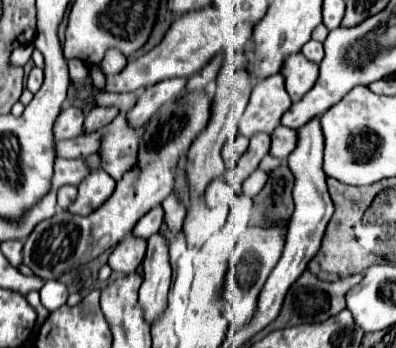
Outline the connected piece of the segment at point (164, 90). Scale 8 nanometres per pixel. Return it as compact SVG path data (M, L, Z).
M174 78L174 80L166 80L166 82L158 82L150 88L144 90L144 94L138 98L136 106L126 114L126 118L132 122L132 126L140 126L144 124L154 112L158 112L158 108L176 98L186 86L186 78Z

